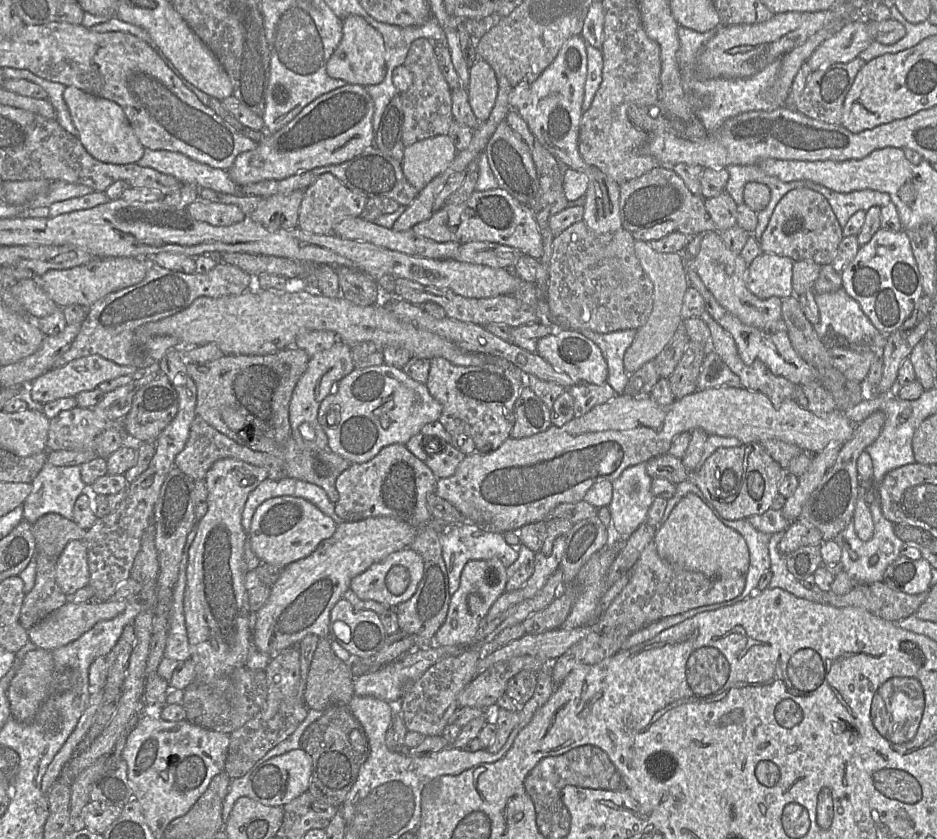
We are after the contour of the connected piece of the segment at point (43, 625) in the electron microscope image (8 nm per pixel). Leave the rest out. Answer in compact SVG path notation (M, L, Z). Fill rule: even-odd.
M127 600L105 602L89 601L86 603L67 602L28 630L29 641L38 648L53 651L58 647L75 641L89 631L96 623L113 619L122 614L127 604Z

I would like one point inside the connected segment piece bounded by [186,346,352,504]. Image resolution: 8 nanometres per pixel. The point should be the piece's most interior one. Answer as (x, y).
(259, 387)

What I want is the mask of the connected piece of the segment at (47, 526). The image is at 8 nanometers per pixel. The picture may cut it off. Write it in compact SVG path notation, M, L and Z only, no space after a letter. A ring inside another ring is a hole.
M48 513L32 524L32 532L37 552L57 559L64 547L74 540L83 540L86 530L80 528L73 519L57 513Z

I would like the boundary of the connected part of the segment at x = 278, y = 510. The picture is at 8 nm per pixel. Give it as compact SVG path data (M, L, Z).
M278 496L257 507L248 535L253 552L262 562L285 568L313 553L336 528L335 521L310 501L296 496Z

